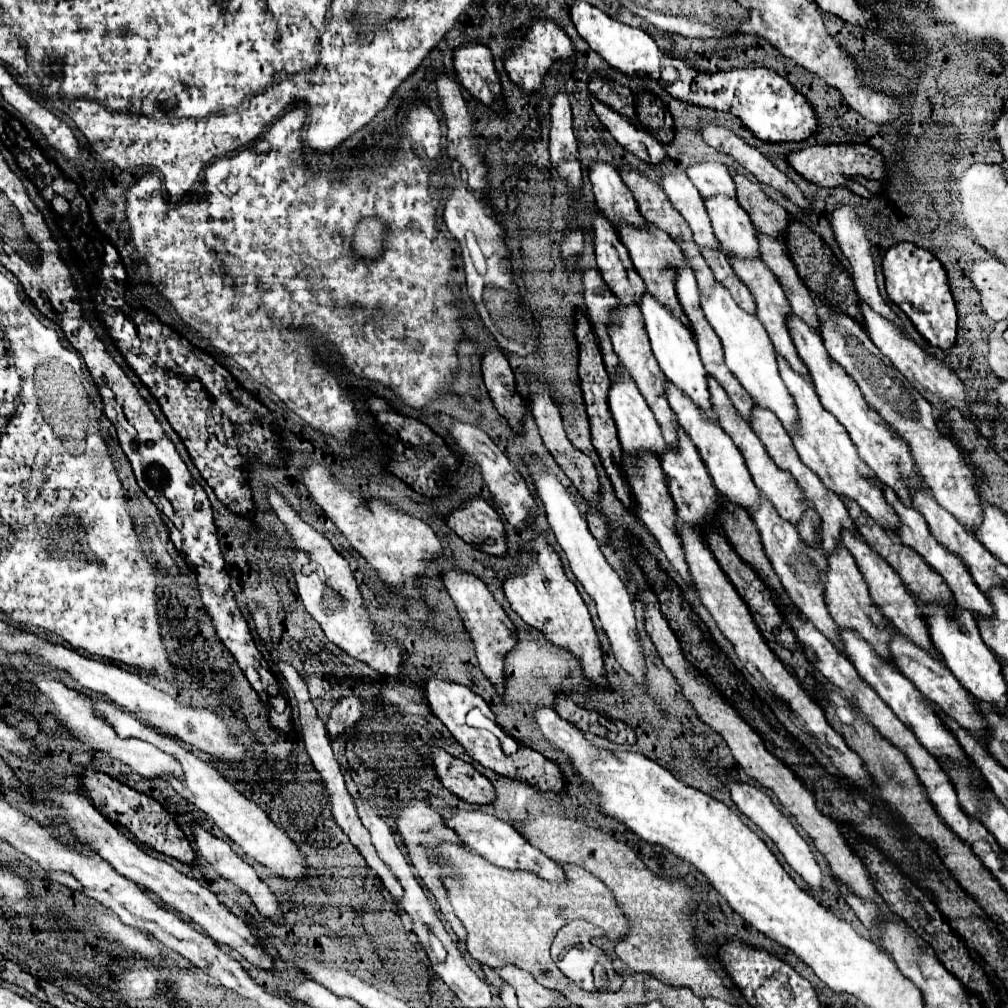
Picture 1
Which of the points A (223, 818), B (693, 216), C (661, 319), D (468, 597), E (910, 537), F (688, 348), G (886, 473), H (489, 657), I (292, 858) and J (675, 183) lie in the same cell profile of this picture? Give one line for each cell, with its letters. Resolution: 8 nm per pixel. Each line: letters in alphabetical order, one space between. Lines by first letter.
A I
B J
C F
D H
E
G

